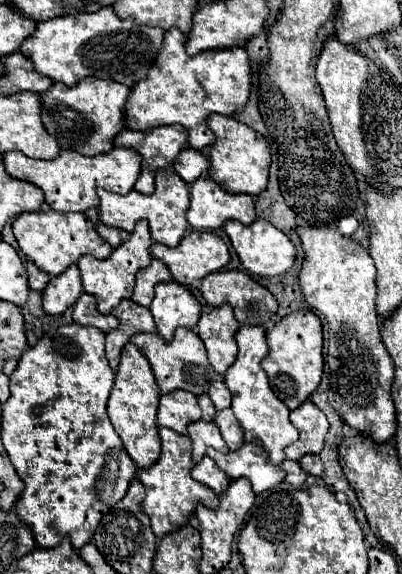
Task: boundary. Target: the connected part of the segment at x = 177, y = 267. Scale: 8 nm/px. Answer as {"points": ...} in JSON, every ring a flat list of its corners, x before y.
{"points":[[193,230,189,236,185,236,179,242,177,248,169,248,169,246,163,246,163,244,153,244,151,246,151,256,165,262,167,268,171,270,171,274,173,274,173,280,183,284,183,286,191,286,195,280,201,280,207,274,225,268,231,260,225,242,215,232,197,232,197,230]]}

